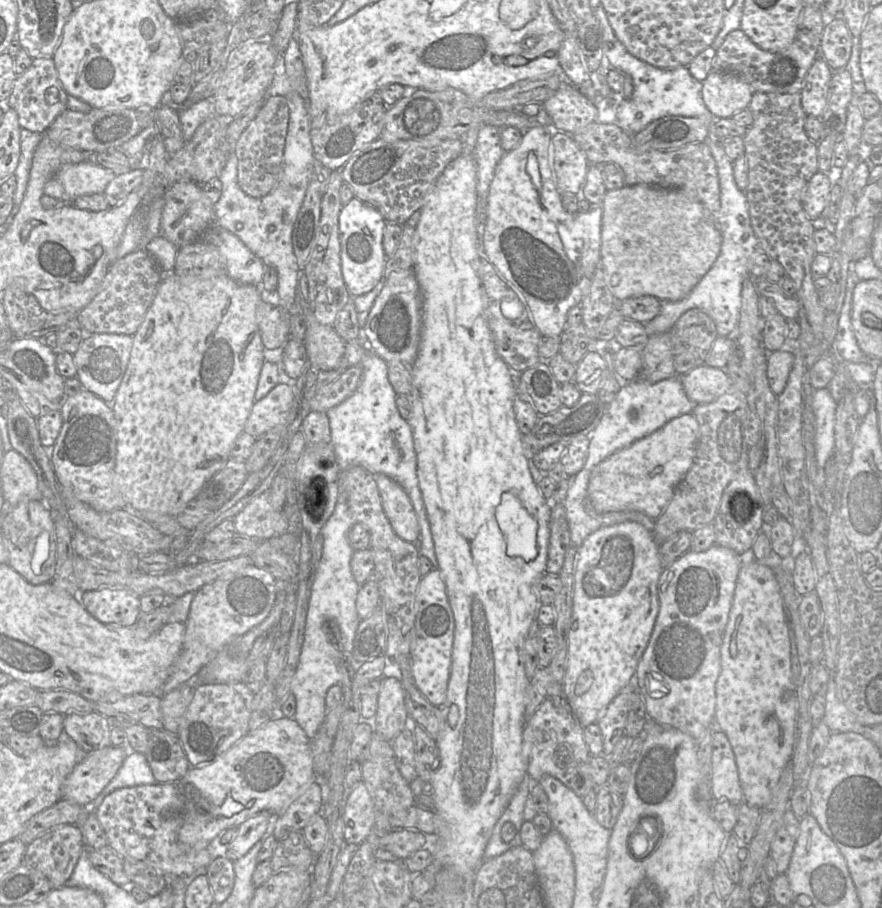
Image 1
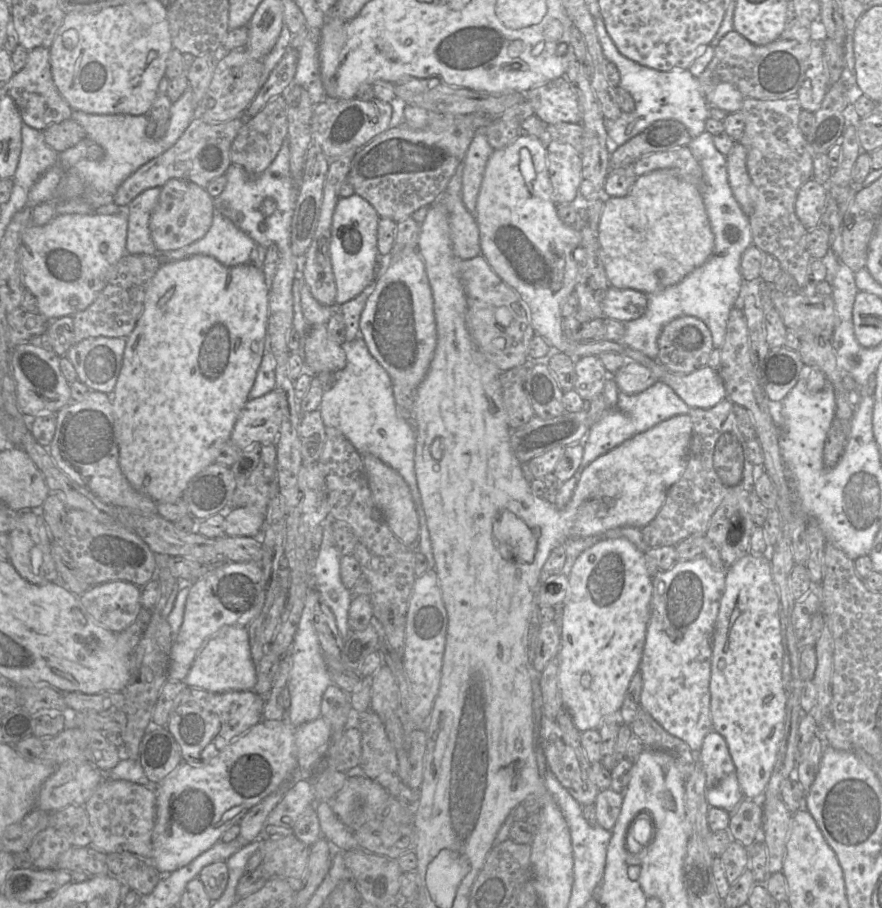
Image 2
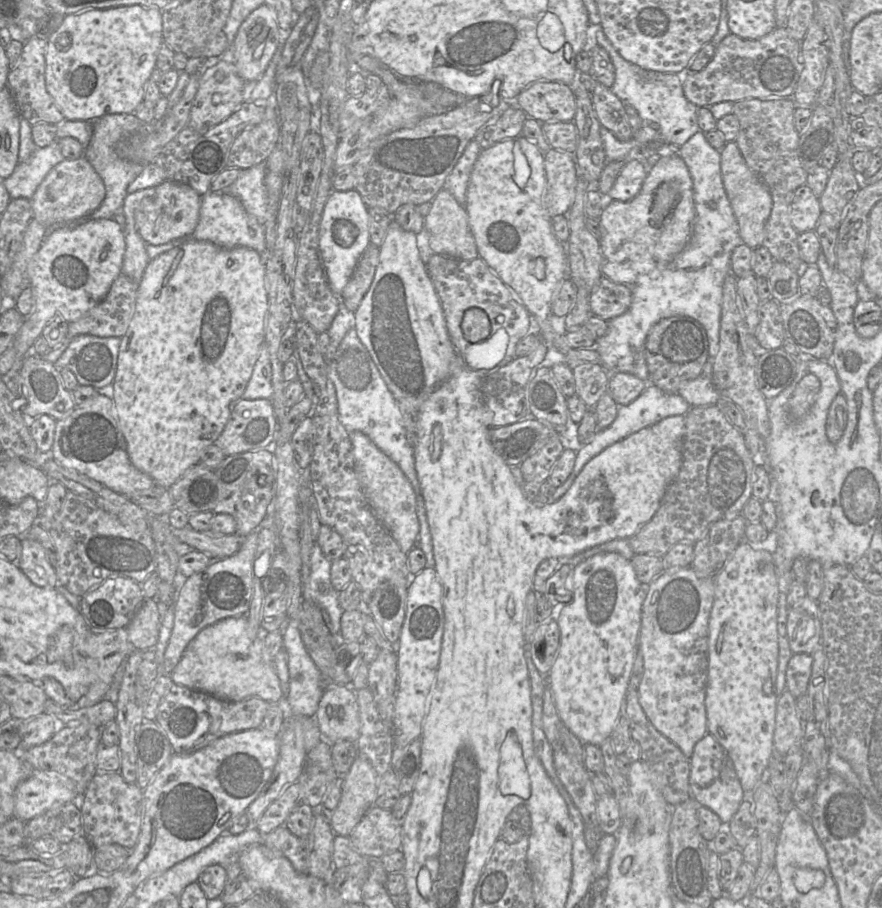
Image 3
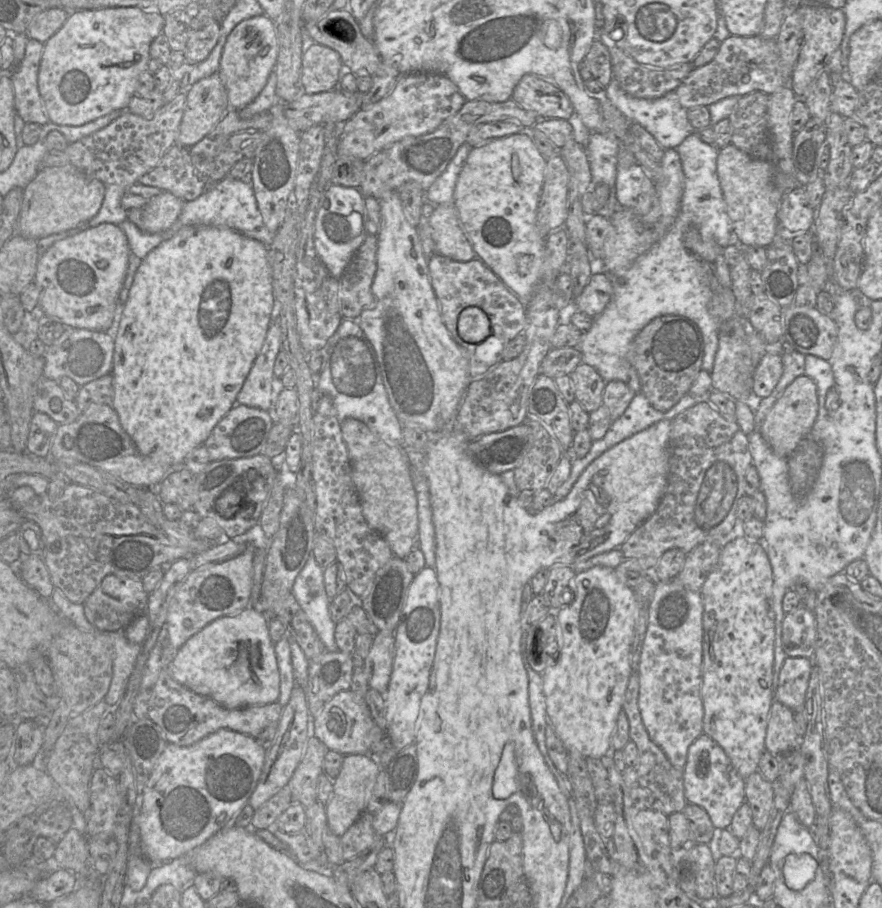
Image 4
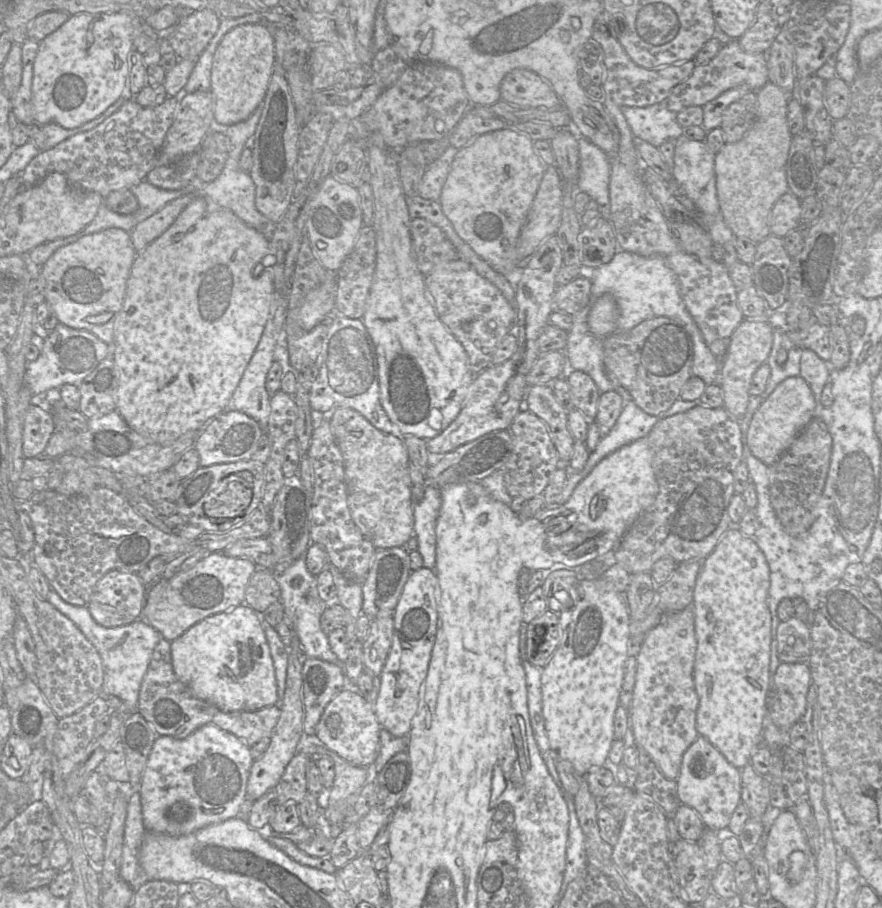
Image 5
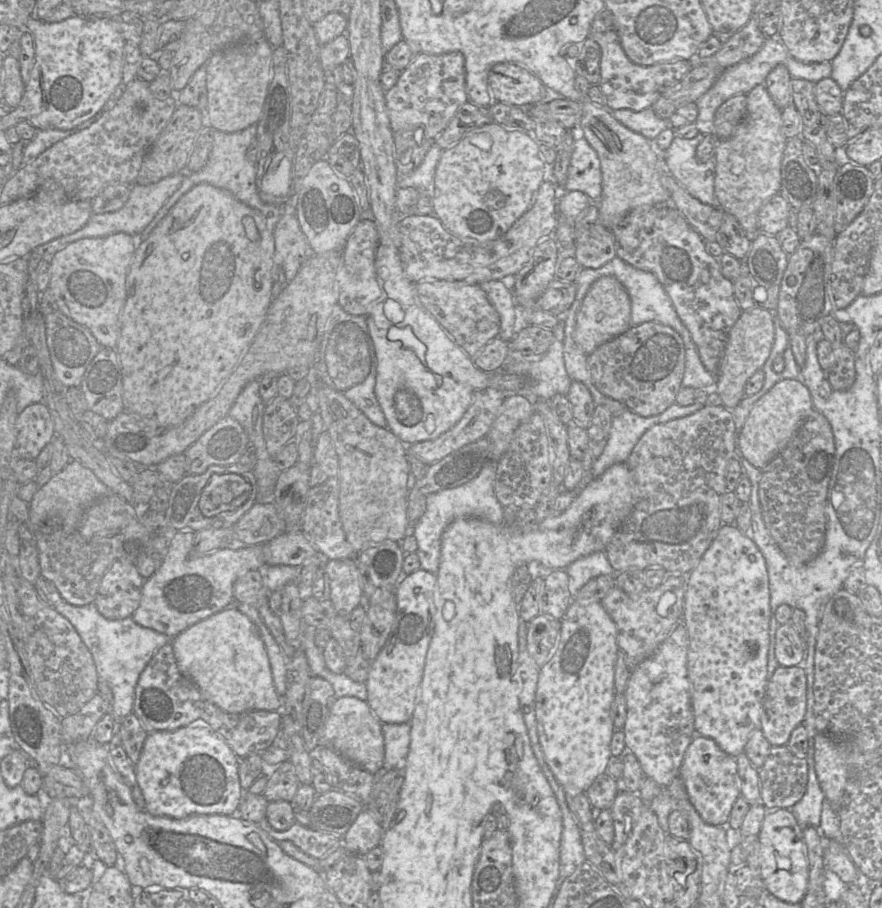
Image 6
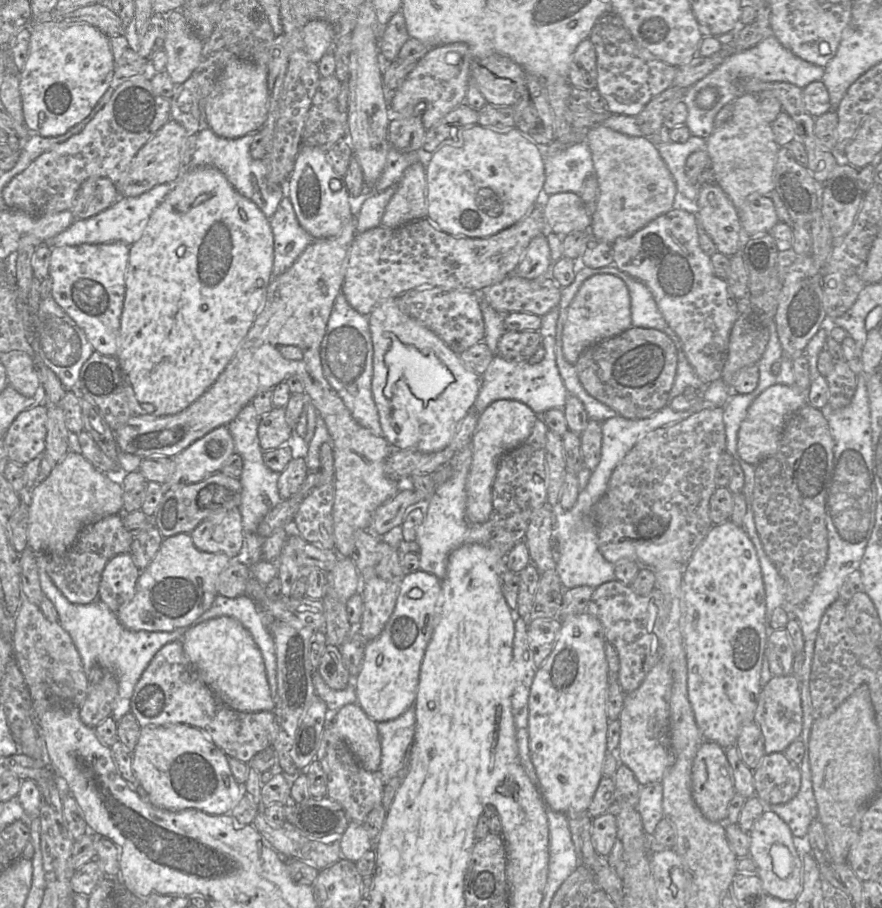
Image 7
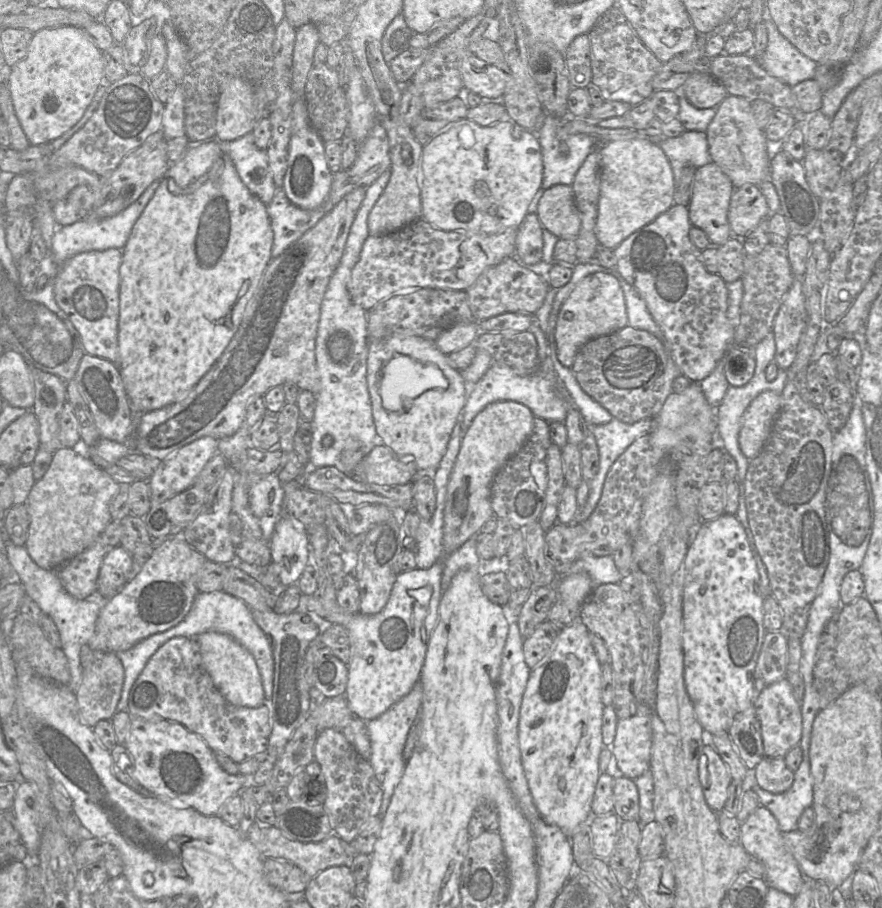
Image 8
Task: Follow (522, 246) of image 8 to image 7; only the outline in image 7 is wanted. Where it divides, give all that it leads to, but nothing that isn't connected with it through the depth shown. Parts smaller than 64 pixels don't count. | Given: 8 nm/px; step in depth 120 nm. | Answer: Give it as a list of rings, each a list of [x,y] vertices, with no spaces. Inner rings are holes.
[[[540,234],[530,241],[515,273],[522,278],[532,280],[550,274],[552,264],[546,236]]]

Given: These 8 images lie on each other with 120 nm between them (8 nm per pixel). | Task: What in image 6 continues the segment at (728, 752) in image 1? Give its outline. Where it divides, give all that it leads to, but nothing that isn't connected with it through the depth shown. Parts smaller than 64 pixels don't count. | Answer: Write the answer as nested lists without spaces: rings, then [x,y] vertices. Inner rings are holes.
[[[696,735],[685,752],[679,777],[689,801],[703,821],[713,826],[728,827],[732,807],[740,796],[735,758],[721,750],[713,739]]]

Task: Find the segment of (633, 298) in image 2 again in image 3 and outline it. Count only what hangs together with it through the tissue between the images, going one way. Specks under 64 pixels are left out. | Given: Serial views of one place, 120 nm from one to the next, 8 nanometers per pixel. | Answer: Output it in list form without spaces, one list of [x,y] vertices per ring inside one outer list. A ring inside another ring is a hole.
[[[602,275],[590,293],[591,315],[609,321],[625,313],[632,301],[632,287],[612,282]]]

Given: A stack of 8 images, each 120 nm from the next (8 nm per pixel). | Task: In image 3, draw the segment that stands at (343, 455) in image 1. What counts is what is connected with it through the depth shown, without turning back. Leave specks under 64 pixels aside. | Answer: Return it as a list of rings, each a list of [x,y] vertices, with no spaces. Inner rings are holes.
[[[356,329],[347,332],[337,350],[328,359],[328,376],[336,389],[339,420],[348,432],[360,431],[394,461],[411,483],[416,500],[419,521],[418,547],[426,557],[426,567],[435,568],[432,538],[427,520],[425,503],[418,481],[414,448],[407,441],[407,430],[398,402],[389,391],[371,355],[359,339]]]

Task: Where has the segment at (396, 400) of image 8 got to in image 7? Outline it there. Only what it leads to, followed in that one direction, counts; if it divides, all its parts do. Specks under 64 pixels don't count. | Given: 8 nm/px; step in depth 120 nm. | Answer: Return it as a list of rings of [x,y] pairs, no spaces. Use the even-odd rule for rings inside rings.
[[[386,332],[384,335],[392,340],[392,346],[384,356],[385,364],[388,367],[388,376],[383,393],[387,398],[393,396],[393,385],[400,378],[403,378],[407,383],[411,393],[422,401],[436,398],[454,381],[453,375],[433,352],[428,352],[427,355],[422,355],[420,352],[417,354],[410,344],[402,343],[394,334]]]

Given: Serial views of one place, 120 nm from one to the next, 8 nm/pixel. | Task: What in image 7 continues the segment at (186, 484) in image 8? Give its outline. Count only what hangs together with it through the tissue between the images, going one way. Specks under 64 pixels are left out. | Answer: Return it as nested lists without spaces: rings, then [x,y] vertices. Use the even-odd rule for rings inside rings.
[[[226,425],[219,426],[196,440],[173,457],[175,471],[164,485],[164,492],[176,484],[195,484],[220,471],[224,462],[235,453],[235,446]]]

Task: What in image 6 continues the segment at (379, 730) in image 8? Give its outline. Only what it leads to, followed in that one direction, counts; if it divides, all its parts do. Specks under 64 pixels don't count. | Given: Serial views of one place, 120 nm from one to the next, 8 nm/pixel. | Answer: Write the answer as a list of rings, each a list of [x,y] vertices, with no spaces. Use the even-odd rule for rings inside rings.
[[[411,723],[382,724],[384,738],[383,771],[404,763],[410,747]]]

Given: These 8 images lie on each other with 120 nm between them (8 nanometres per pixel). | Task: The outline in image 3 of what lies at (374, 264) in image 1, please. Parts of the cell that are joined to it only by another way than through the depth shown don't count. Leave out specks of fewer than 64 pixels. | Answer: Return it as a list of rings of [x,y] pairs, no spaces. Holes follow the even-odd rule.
[[[332,190],[323,210],[319,228],[320,257],[331,290],[340,297],[370,241],[370,214],[359,192]]]

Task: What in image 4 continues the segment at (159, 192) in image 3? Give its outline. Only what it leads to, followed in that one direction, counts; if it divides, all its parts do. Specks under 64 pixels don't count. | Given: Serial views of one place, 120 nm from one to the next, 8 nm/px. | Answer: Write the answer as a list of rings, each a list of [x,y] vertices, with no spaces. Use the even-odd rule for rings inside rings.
[[[168,191],[152,197],[143,197],[126,192],[122,207],[127,218],[146,233],[161,233],[168,230],[179,218],[185,201]]]

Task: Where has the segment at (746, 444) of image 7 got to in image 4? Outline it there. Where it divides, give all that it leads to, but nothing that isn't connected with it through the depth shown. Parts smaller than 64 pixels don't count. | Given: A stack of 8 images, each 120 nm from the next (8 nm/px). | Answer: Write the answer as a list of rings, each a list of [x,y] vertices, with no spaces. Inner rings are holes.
[[[806,375],[797,377],[788,385],[782,396],[767,414],[760,433],[772,451],[780,457],[788,458],[798,444],[807,436],[818,414],[818,397],[815,382]]]

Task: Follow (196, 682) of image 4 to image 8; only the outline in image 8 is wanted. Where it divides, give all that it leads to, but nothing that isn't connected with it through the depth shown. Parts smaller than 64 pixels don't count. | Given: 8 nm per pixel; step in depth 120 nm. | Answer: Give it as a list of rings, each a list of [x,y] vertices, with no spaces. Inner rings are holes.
[[[205,632],[196,637],[204,668],[225,700],[235,706],[256,708],[264,704],[261,675],[252,654],[226,634]]]

